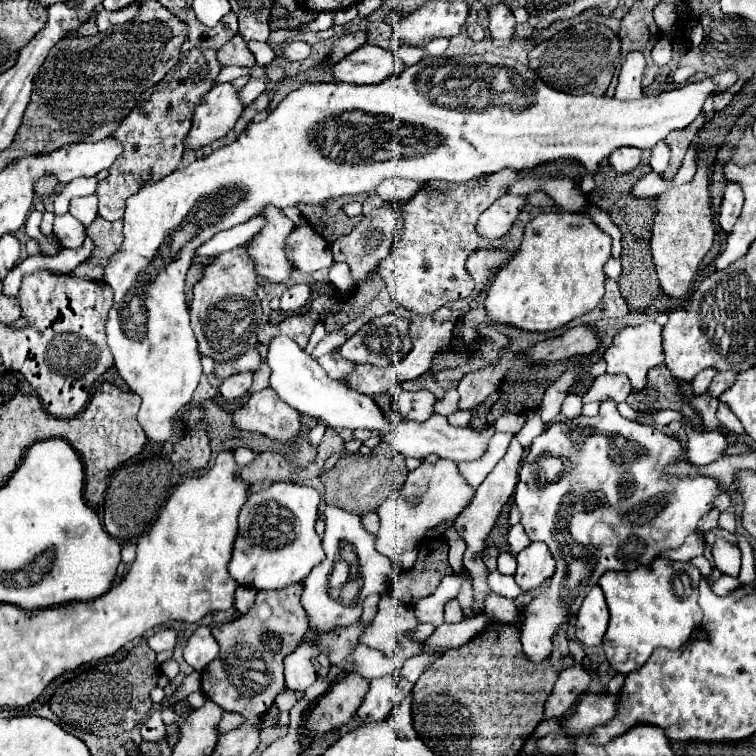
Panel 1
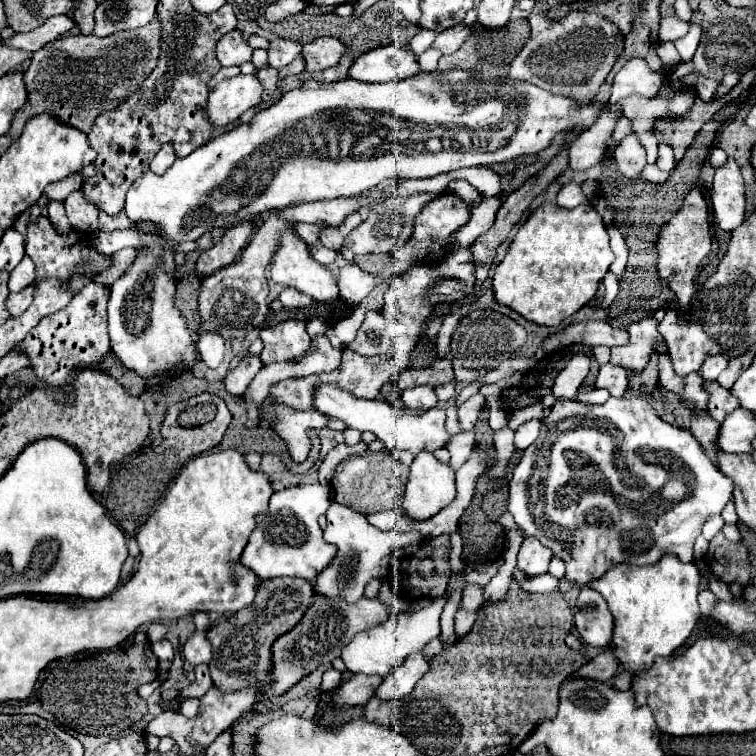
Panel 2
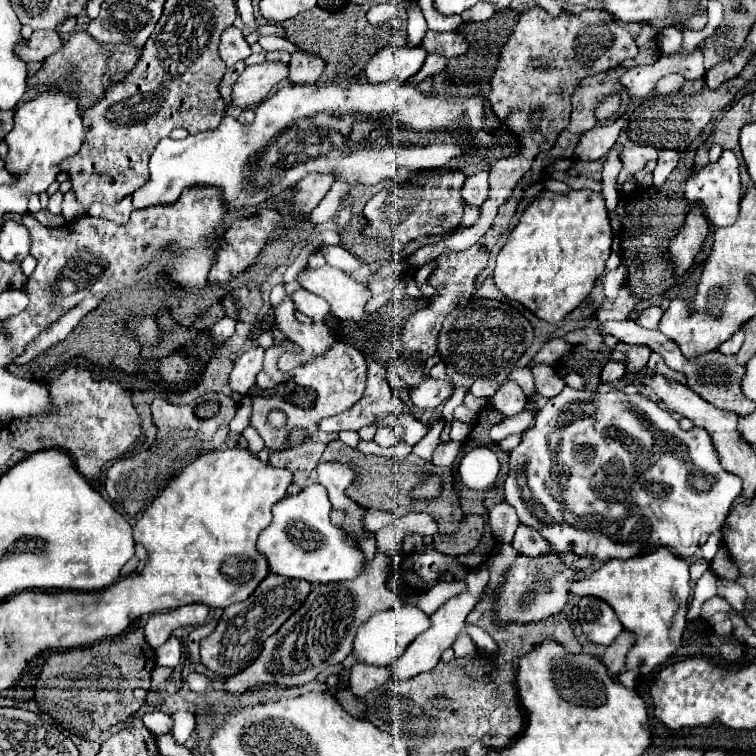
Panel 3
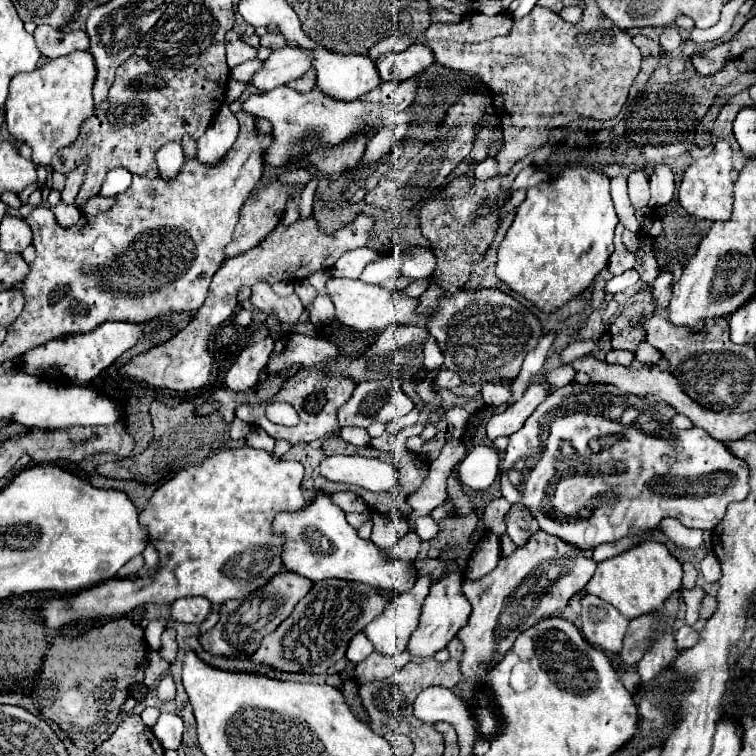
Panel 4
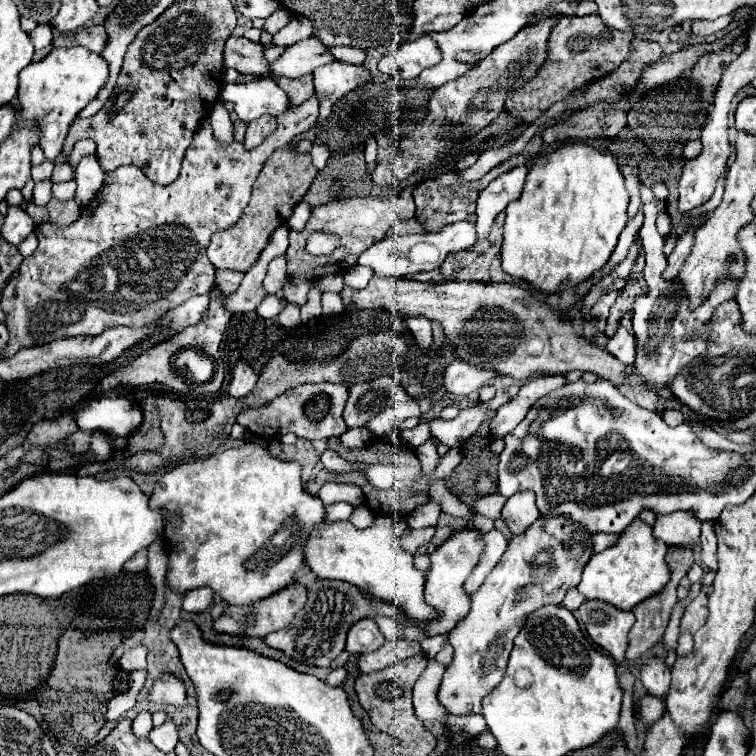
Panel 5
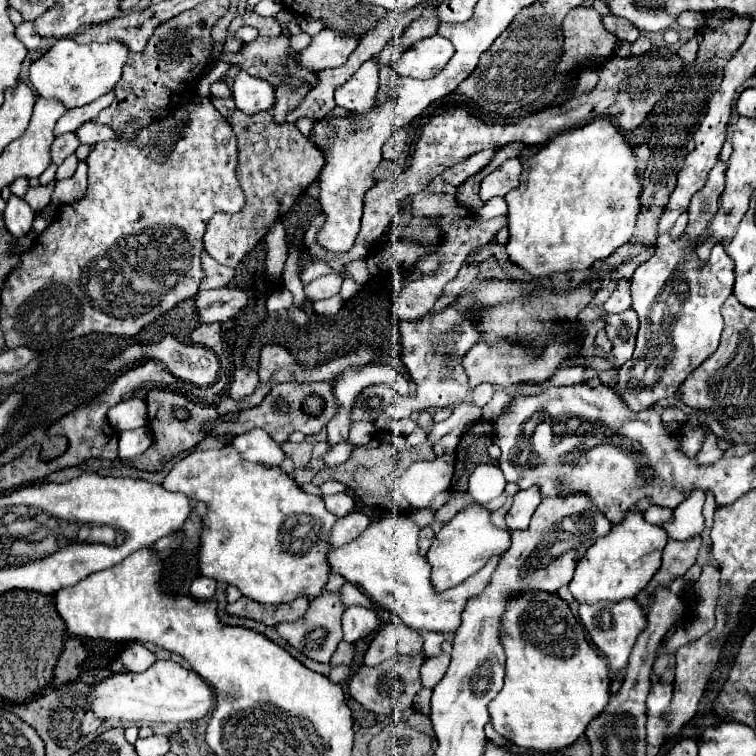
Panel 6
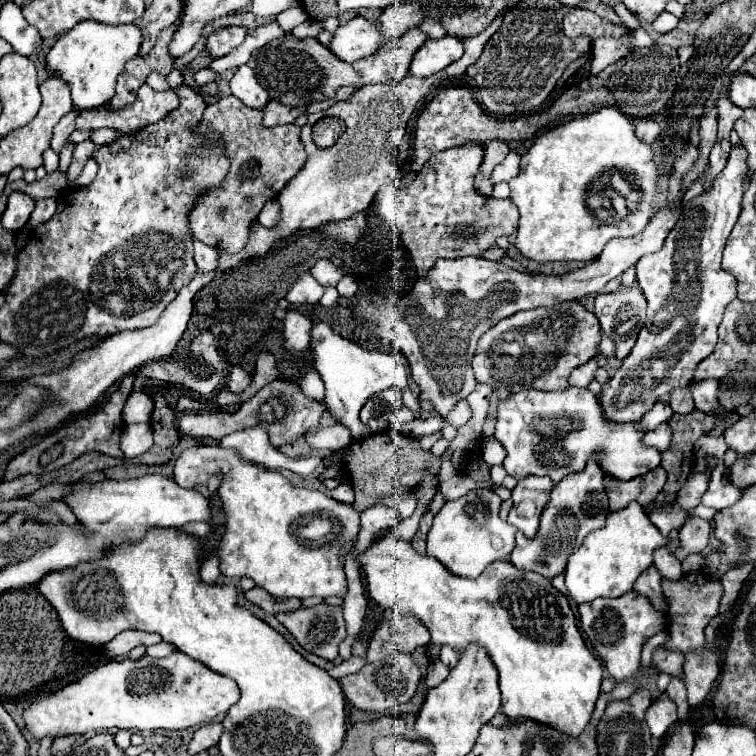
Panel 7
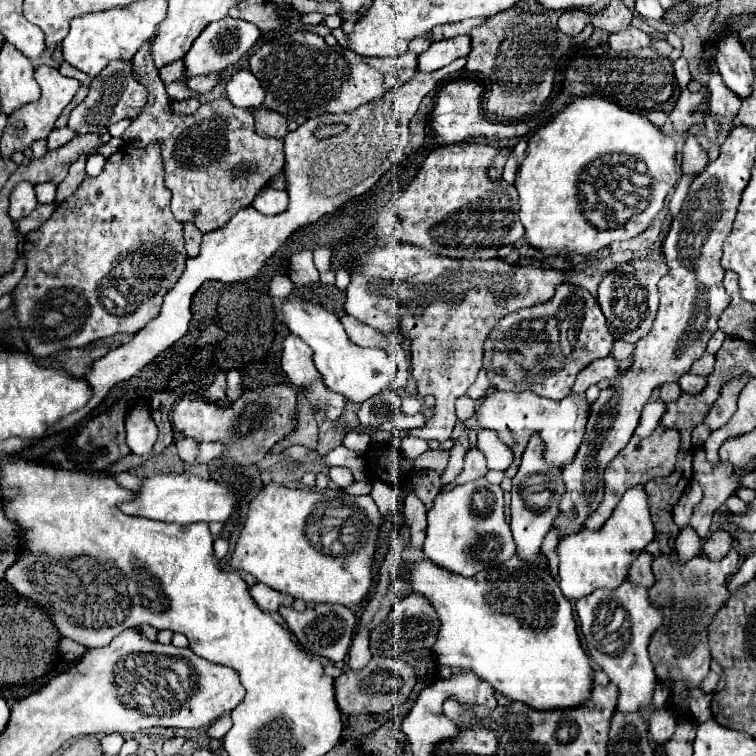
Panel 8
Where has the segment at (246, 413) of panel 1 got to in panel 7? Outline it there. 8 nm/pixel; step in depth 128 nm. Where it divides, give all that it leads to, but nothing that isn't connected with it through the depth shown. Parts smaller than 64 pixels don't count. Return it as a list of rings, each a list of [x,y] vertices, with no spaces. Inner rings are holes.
[[[390,388],[366,400],[364,408],[360,410],[360,420],[372,432],[382,432],[386,430],[392,412],[396,412],[398,408],[402,408],[402,392],[398,388]]]

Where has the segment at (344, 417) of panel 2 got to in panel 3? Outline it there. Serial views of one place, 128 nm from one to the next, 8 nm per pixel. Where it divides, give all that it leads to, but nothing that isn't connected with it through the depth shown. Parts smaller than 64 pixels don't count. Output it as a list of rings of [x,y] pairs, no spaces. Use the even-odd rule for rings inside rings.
[[[400,412],[400,416],[380,416],[376,420],[376,424],[388,426],[388,428],[402,428],[400,440],[406,442],[408,446],[416,446],[428,432],[426,424],[422,424],[418,418],[414,418],[412,414],[406,414],[406,412]]]

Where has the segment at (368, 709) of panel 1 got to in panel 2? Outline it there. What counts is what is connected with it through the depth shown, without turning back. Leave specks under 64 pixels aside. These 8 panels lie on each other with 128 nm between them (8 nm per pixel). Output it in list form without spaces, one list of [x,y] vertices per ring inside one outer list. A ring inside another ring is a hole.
[[[416,652],[412,656],[408,656],[408,660],[404,664],[400,664],[398,668],[394,668],[384,680],[382,684],[376,688],[374,696],[388,702],[388,700],[400,700],[406,694],[410,694],[416,686],[416,682],[430,670],[430,664],[424,660],[422,652]]]

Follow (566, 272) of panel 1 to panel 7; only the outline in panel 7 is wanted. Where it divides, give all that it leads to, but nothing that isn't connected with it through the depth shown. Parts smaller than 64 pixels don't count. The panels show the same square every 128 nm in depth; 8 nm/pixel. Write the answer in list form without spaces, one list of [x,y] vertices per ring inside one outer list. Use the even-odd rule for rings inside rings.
[[[600,108],[592,114],[586,116],[574,116],[572,120],[564,122],[562,126],[556,126],[536,138],[532,148],[522,156],[520,164],[520,174],[512,178],[510,182],[510,198],[516,204],[520,212],[518,220],[518,232],[514,236],[514,248],[530,260],[536,262],[590,262],[594,260],[604,246],[612,238],[628,238],[636,236],[644,230],[644,226],[650,222],[654,216],[658,204],[656,204],[656,190],[658,190],[658,168],[654,164],[654,154],[652,148],[644,142],[640,142],[634,134],[634,122],[620,114],[616,108]],[[604,174],[622,174],[628,178],[632,188],[640,192],[640,200],[636,208],[626,210],[626,216],[618,216],[618,212],[608,204],[602,206],[600,202],[592,202],[592,188],[598,178]]]

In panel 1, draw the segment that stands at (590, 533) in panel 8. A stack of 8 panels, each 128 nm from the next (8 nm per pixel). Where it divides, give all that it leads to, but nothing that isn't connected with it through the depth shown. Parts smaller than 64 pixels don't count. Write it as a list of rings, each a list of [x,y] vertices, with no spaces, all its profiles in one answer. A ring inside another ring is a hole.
[[[656,558],[652,564],[638,566],[632,572],[604,572],[604,576],[600,576],[598,584],[604,590],[610,610],[610,624],[602,648],[616,672],[630,674],[638,670],[654,648],[676,650],[688,642],[694,628],[702,622],[698,582],[698,568],[688,562],[672,562],[666,558]],[[496,570],[488,574],[488,584],[490,584],[492,592],[496,592],[496,594],[500,594],[500,596],[506,596],[506,598],[510,598],[510,600],[514,600],[516,596],[522,594],[522,590],[520,590],[520,586],[516,584],[514,576],[504,576],[504,574],[496,572]],[[620,648],[626,650],[620,652],[622,656],[618,654]]]

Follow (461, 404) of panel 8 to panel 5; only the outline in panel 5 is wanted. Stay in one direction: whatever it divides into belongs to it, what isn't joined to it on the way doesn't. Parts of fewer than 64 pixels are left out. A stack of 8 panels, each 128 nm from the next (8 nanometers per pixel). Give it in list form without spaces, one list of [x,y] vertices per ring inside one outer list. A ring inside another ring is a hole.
[[[430,438],[424,446],[420,446],[420,448],[416,450],[416,454],[418,454],[420,462],[422,462],[422,470],[424,470],[426,474],[432,474],[432,472],[436,470],[438,462],[440,462],[440,456],[438,456],[438,452],[436,452],[436,446],[438,446],[438,440],[436,440],[436,438]]]

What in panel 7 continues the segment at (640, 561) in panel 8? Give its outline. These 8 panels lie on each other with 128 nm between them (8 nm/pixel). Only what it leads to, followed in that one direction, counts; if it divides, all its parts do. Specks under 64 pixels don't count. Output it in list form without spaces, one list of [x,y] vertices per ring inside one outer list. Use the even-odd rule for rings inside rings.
[[[650,566],[650,568],[644,570],[644,572],[640,574],[640,578],[636,580],[634,592],[646,596],[646,598],[650,600],[650,604],[654,604],[654,608],[656,608],[658,612],[666,614],[666,610],[668,610],[668,600],[664,600],[660,580],[662,580],[660,572],[658,572],[654,566]]]

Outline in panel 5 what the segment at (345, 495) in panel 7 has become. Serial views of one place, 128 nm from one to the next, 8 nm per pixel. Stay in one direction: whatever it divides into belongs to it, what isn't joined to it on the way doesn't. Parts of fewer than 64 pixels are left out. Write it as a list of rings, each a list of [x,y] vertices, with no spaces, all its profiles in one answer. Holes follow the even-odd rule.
[[[338,502],[338,504],[332,504],[326,508],[326,518],[328,520],[348,520],[350,514],[352,514],[352,506],[350,504],[344,504],[344,502]]]

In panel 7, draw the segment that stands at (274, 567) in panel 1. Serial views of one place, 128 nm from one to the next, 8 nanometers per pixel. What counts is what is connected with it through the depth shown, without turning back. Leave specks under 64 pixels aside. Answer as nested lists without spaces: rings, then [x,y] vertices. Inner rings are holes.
[[[388,532],[376,542],[372,542],[364,552],[356,556],[362,572],[366,574],[368,596],[382,608],[390,608],[398,614],[414,614],[430,630],[432,640],[440,646],[452,646],[458,652],[464,650],[470,642],[480,644],[488,650],[500,674],[502,690],[502,714],[516,722],[518,720],[536,720],[538,724],[550,726],[566,736],[580,736],[584,726],[590,722],[594,704],[600,696],[602,684],[602,664],[586,648],[584,638],[578,632],[574,612],[564,594],[560,594],[550,580],[536,572],[522,572],[510,562],[496,560],[492,562],[478,578],[460,578],[452,576],[438,560],[432,556],[420,556],[410,542],[402,540],[396,532]],[[478,582],[502,582],[502,594],[498,602],[480,602],[478,600]]]

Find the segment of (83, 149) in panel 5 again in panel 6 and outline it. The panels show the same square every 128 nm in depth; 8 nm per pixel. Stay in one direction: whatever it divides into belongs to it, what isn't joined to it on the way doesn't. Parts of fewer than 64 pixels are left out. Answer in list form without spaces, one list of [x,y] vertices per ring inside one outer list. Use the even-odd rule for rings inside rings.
[[[86,122],[78,132],[76,132],[80,144],[88,144],[88,146],[94,146],[98,142],[104,142],[104,140],[110,140],[114,138],[114,130],[108,128],[108,126],[100,126],[100,124],[94,124],[94,122]]]

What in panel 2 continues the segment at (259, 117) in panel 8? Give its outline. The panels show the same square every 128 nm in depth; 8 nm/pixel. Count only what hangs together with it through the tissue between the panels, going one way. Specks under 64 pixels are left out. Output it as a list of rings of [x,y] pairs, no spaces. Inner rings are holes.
[[[320,38],[304,46],[302,54],[306,58],[306,70],[326,70],[330,66],[336,66],[342,54],[346,52],[344,44],[336,38]]]

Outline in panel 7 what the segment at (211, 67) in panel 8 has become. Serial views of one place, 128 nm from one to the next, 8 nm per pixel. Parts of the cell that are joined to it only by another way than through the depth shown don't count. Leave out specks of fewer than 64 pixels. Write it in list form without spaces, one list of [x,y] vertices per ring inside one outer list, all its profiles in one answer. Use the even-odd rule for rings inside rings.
[[[232,26],[232,28],[228,28],[228,30],[214,30],[214,32],[208,36],[206,50],[208,50],[214,58],[226,56],[228,52],[232,52],[234,48],[238,48],[238,46],[244,42],[246,34],[248,34],[248,30],[238,28],[238,26]]]

